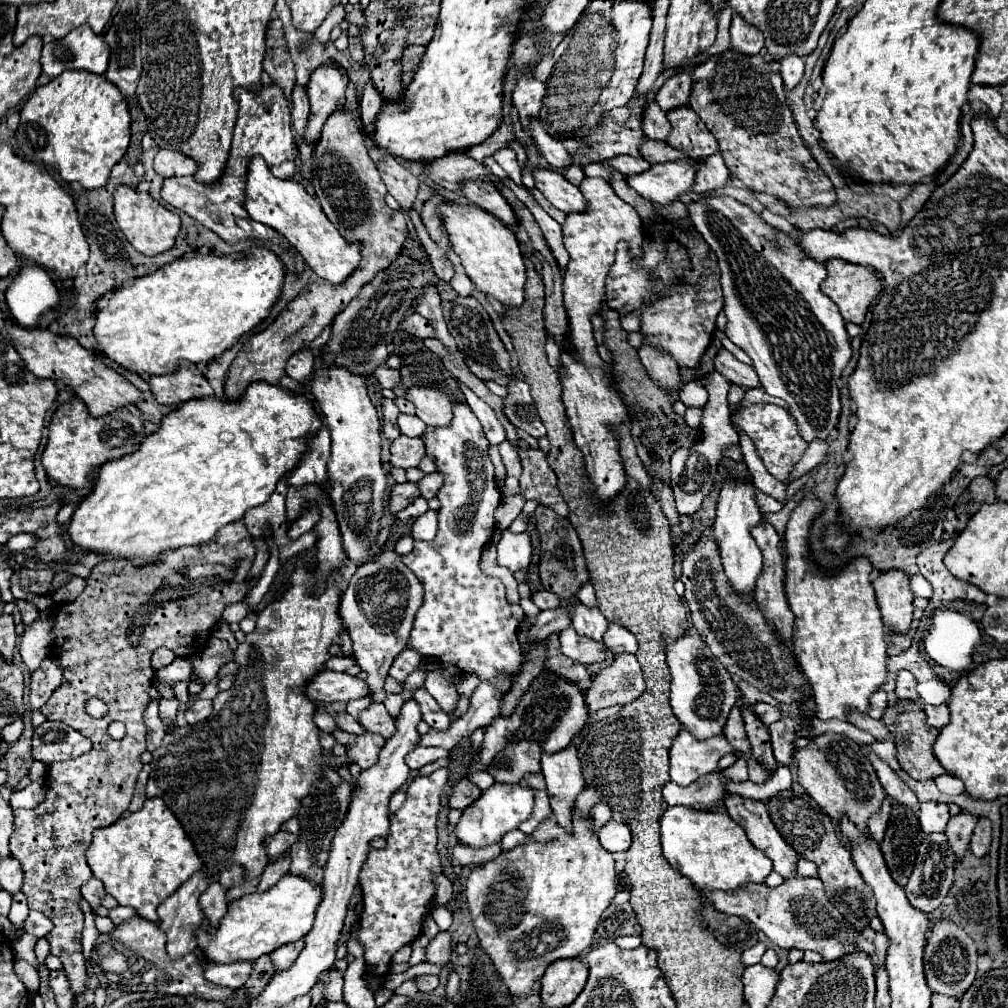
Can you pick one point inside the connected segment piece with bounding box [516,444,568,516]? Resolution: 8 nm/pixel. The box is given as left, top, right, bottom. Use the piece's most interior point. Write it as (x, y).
(538, 482)

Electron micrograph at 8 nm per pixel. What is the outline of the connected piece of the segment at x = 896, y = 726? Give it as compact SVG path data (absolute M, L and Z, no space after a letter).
M892 698L890 704L888 704L888 708L886 708L886 712L884 712L882 720L888 726L890 734L894 736L894 744L896 744L896 750L898 750L898 762L900 762L900 766L914 780L928 780L928 778L936 778L936 776L946 774L944 766L938 762L938 758L932 752L934 742L938 738L938 728L928 726L926 714L924 714L924 710L916 702Z

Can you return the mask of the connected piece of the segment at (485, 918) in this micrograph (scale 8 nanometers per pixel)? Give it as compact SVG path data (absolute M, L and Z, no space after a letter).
M574 810L572 826L574 832L568 834L556 824L554 816L548 818L536 828L536 832L532 832L532 842L526 840L522 846L502 852L496 860L474 868L466 884L466 900L480 946L488 952L510 994L516 998L526 998L534 992L536 982L542 978L548 964L578 958L592 946L598 920L618 892L614 858L600 846L594 824L580 818L580 814Z

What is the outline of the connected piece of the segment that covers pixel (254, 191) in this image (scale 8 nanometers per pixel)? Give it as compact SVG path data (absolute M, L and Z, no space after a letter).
M256 156L248 166L246 180L246 212L252 220L272 226L282 232L288 242L300 252L304 262L324 280L332 284L342 284L360 264L360 242L346 242L344 236L332 226L328 216L324 214L318 200L304 190L304 186L296 180L280 180L272 176L266 162Z

